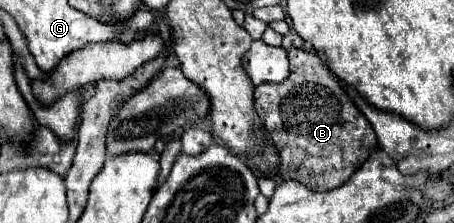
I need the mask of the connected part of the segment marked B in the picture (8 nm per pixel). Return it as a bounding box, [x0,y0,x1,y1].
[255,49,377,191]

